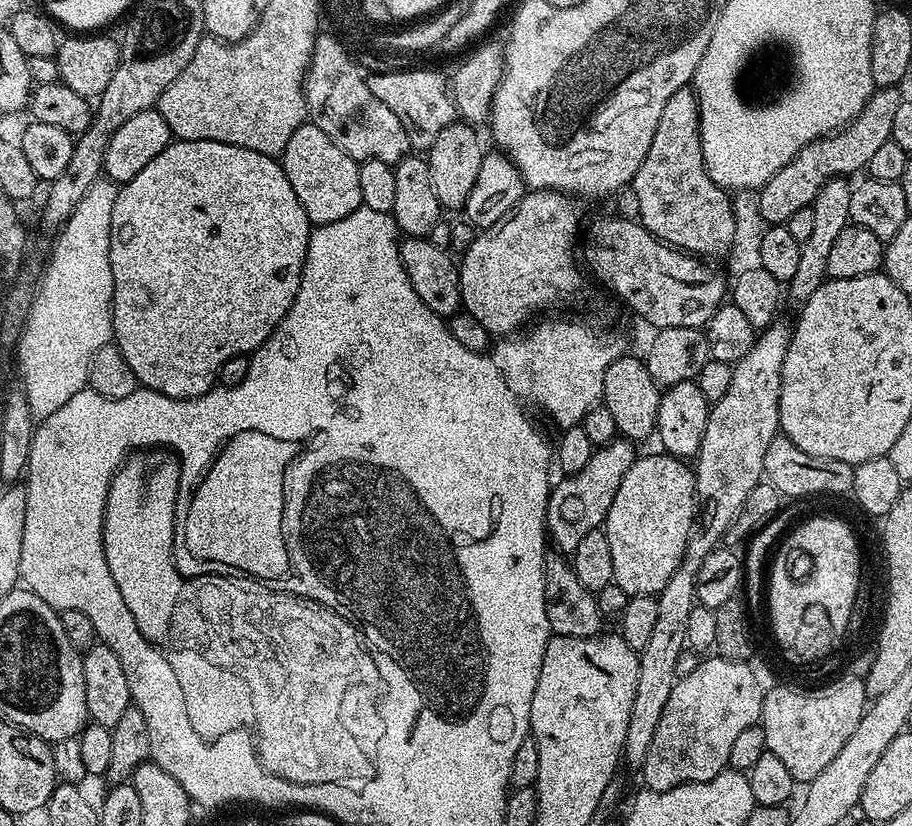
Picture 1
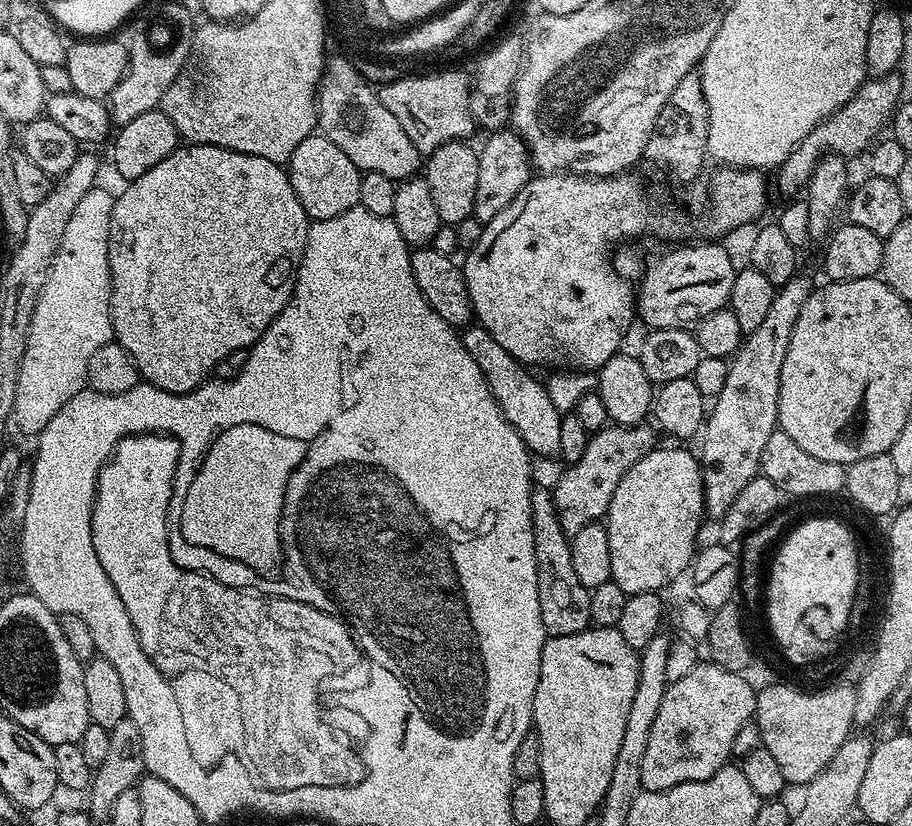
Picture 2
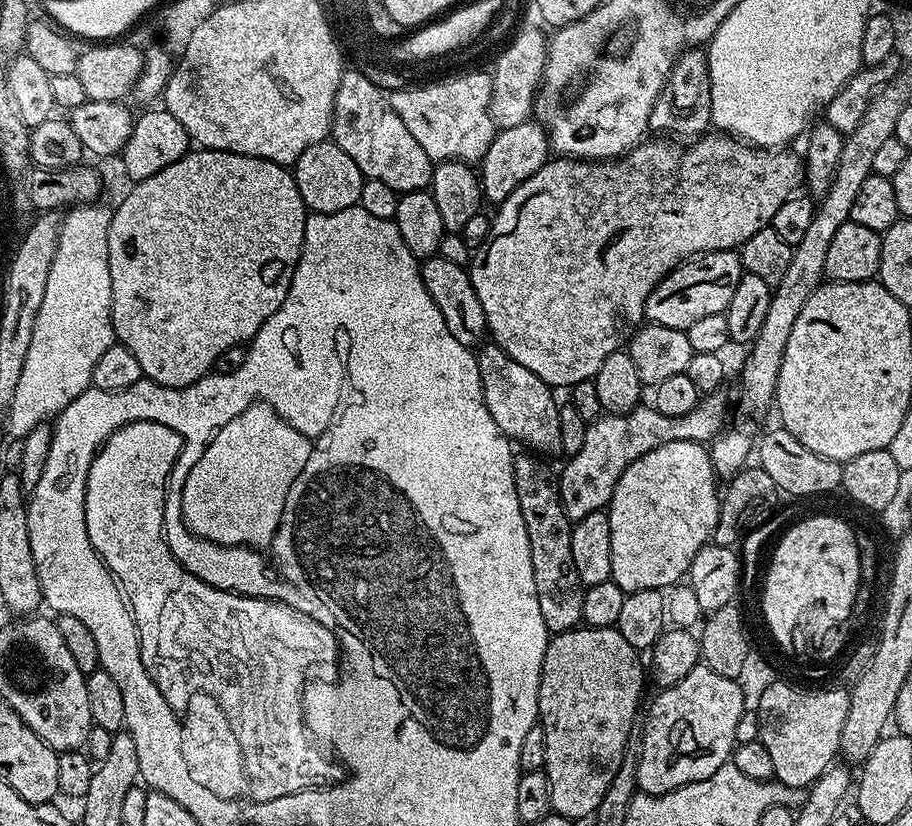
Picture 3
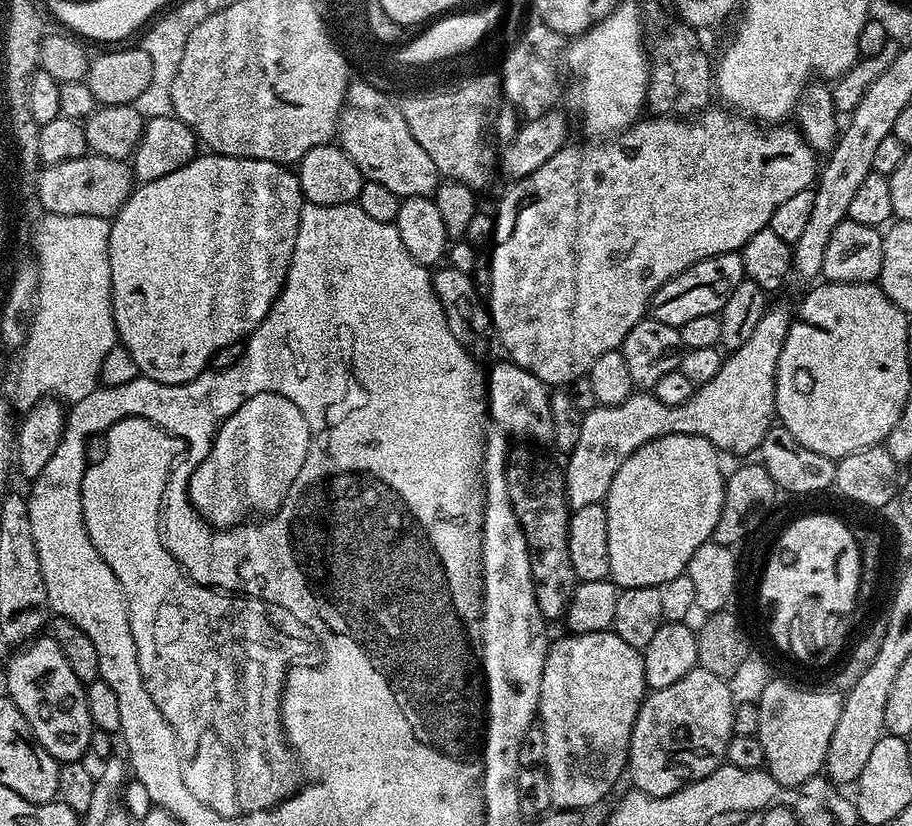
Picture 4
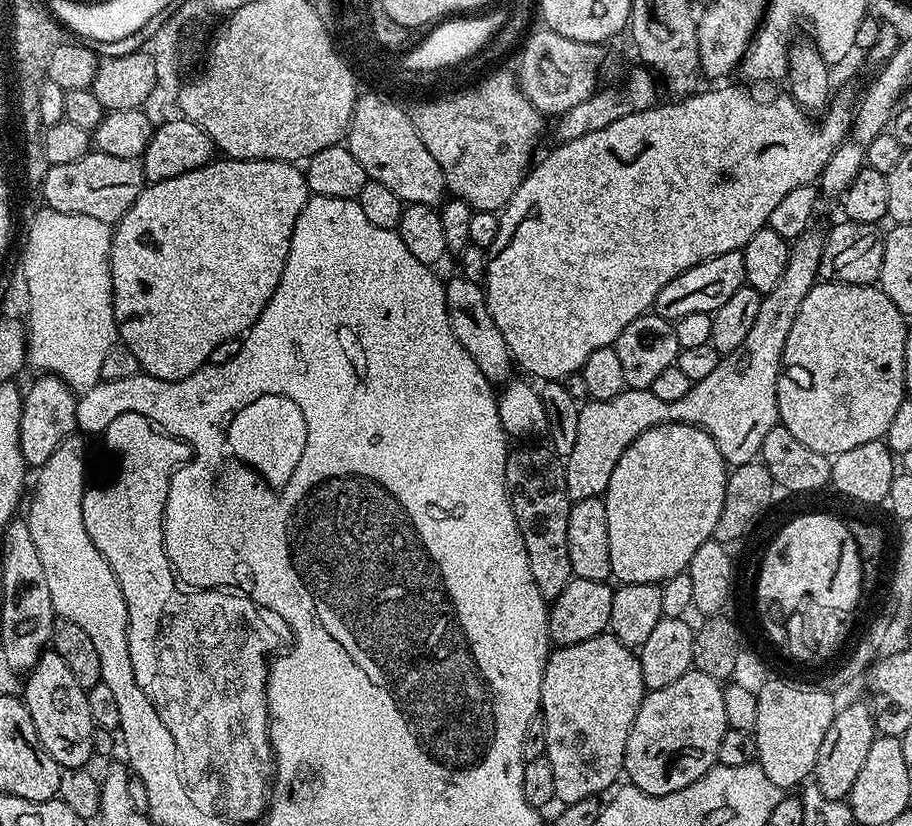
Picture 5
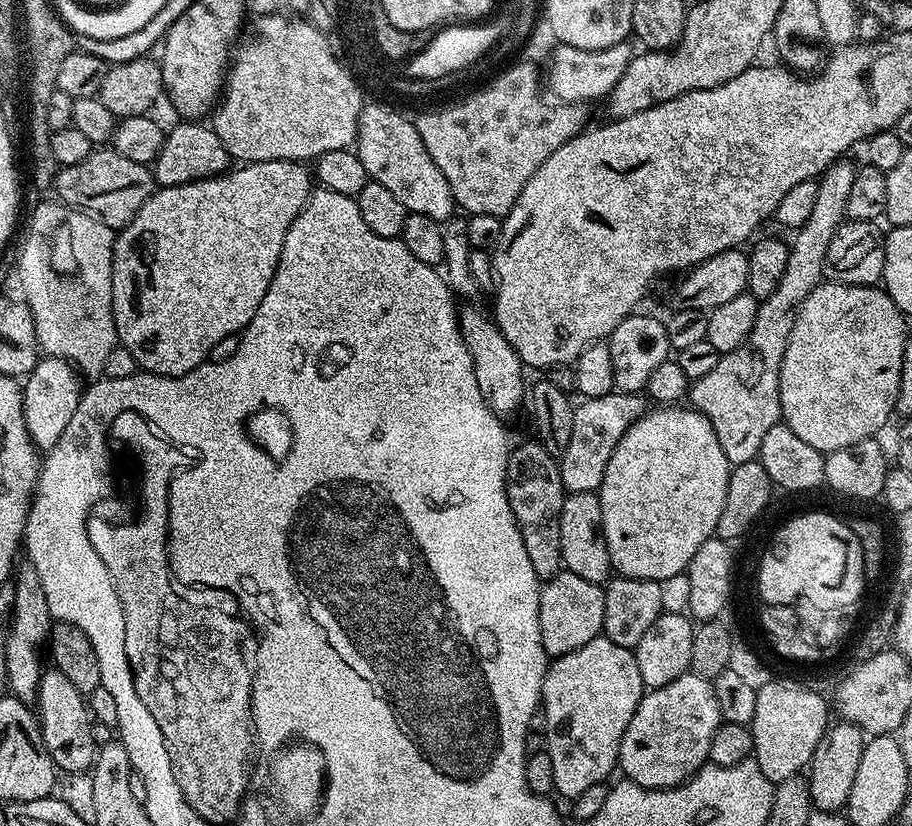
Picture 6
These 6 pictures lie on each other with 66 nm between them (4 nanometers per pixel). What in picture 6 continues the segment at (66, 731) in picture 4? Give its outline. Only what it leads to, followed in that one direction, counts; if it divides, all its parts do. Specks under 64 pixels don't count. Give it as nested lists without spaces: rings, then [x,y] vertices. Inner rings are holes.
[[[55,670],[45,671],[36,691],[35,707],[38,709],[40,733],[50,758],[60,772],[87,772],[96,760],[97,746],[90,734],[93,719],[88,711],[85,693],[66,679],[66,674]]]

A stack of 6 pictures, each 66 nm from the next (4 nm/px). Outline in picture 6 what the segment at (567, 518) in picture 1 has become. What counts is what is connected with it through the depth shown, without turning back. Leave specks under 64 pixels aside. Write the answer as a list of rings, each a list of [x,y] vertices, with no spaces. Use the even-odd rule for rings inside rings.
[[[848,158],[835,160],[818,177],[818,199],[814,201],[814,211],[802,227],[795,229],[788,249],[790,258],[786,261],[786,271],[778,281],[778,287],[760,301],[754,326],[750,334],[734,350],[721,355],[718,366],[702,378],[691,381],[690,404],[708,419],[718,434],[718,446],[726,454],[729,465],[757,459],[762,446],[762,437],[770,431],[770,426],[781,423],[780,415],[780,367],[790,342],[790,330],[794,330],[796,311],[806,302],[806,298],[825,279],[826,246],[834,238],[834,230],[843,224],[848,211],[846,202],[850,195],[857,165]],[[614,390],[602,398],[584,399],[575,409],[574,431],[570,433],[570,443],[558,458],[561,480],[565,493],[596,492],[606,474],[606,462],[610,462],[610,454],[614,454],[614,446],[618,446],[622,434],[626,434],[629,426],[644,415],[646,400],[638,392]]]

